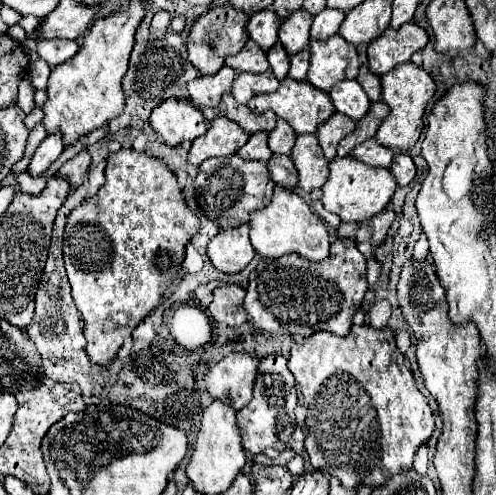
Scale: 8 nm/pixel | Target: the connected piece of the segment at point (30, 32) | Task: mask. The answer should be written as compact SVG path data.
M24 16L20 20L20 26L26 30L26 36L28 38L36 38L40 24L42 24L42 18L36 18L36 16Z

